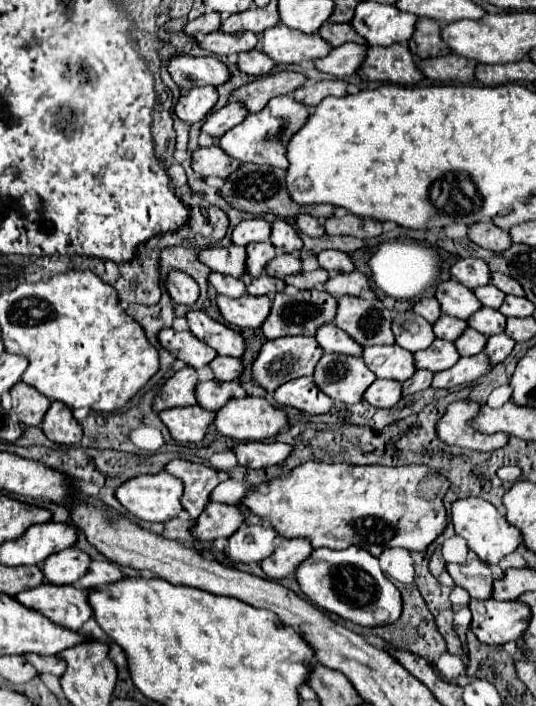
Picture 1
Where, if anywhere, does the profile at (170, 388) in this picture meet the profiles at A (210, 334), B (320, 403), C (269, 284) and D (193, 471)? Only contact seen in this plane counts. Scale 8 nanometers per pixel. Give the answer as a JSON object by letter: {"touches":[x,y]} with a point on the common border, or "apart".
{"A":"apart","B":"apart","C":"apart","D":"apart"}

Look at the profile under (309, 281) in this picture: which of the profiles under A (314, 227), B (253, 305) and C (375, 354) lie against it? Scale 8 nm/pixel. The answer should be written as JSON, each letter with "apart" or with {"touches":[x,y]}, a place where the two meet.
{"A":"apart","B":"apart","C":"apart"}

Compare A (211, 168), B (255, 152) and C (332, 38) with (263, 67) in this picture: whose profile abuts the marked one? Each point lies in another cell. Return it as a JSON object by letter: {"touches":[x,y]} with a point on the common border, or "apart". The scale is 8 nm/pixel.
{"A":"apart","B":"apart","C":"apart"}

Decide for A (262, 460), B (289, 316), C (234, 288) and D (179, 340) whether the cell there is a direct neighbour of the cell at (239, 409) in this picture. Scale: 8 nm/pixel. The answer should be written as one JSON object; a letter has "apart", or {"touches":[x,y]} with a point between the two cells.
{"A":{"touches":[254,441]},"B":"apart","C":"apart","D":"apart"}

